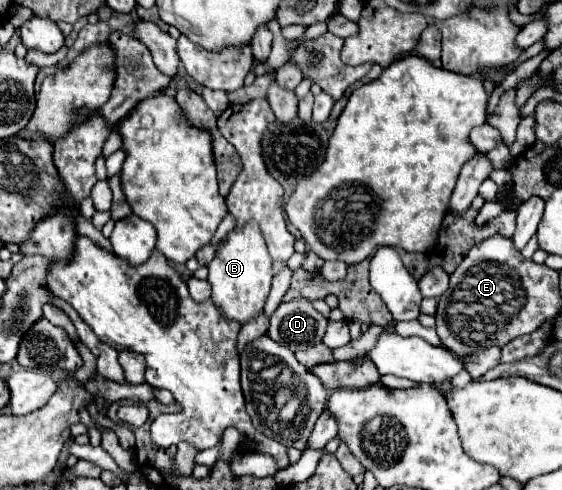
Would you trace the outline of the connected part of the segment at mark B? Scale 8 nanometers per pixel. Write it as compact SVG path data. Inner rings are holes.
M249 222L245 224L243 230L229 232L225 244L215 254L215 258L207 268L209 268L209 284L213 286L211 300L225 320L235 320L245 324L255 320L263 312L263 306L271 292L273 270L265 240L261 232L255 228L255 224Z

